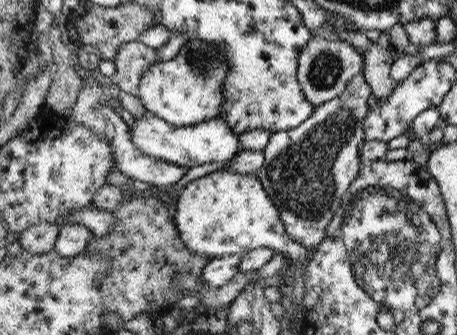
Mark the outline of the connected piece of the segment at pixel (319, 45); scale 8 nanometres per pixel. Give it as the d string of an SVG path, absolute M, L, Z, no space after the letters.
M310 37L298 55L297 78L304 97L315 108L340 96L348 82L363 71L363 55L347 41Z

